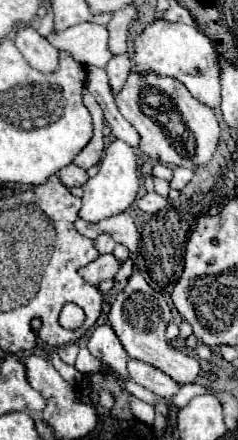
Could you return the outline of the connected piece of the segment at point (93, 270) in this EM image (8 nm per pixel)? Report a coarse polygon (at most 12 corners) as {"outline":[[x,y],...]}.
{"outline":[[102,254],[80,270],[86,282],[100,284],[120,270],[114,254]]}

